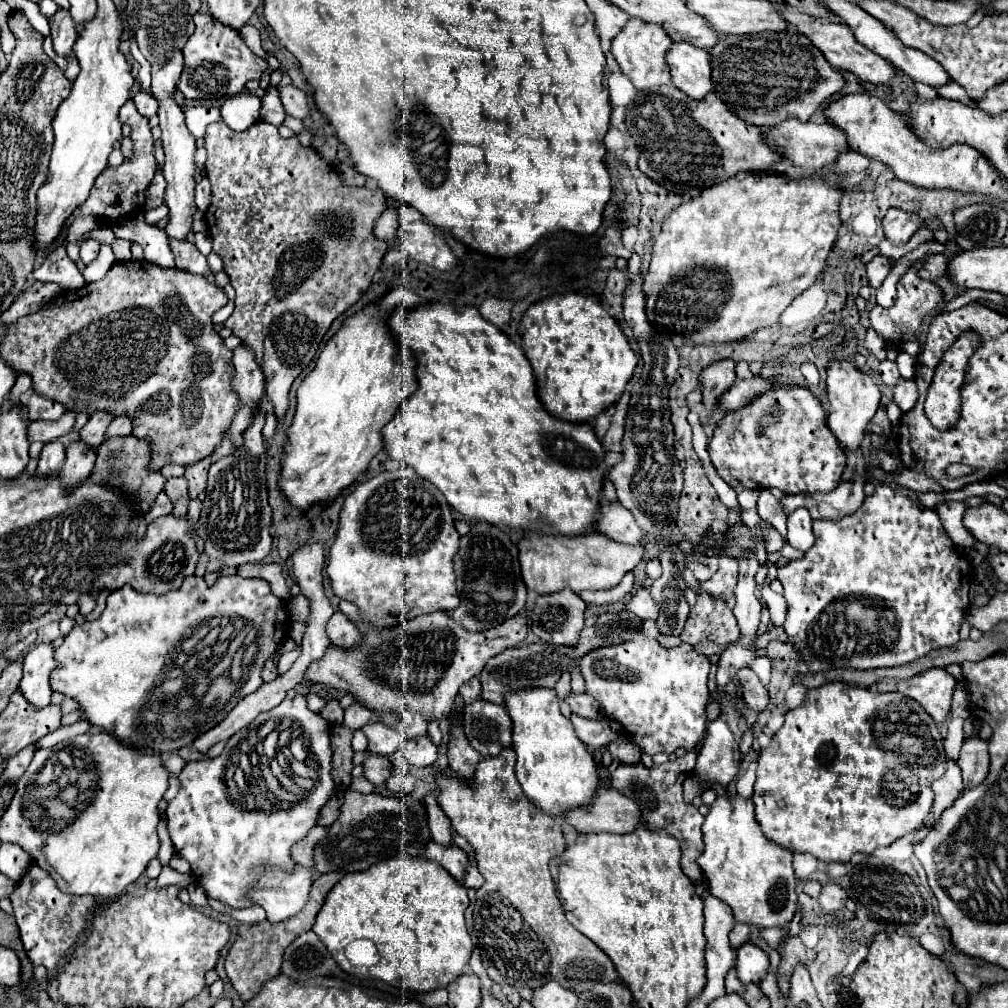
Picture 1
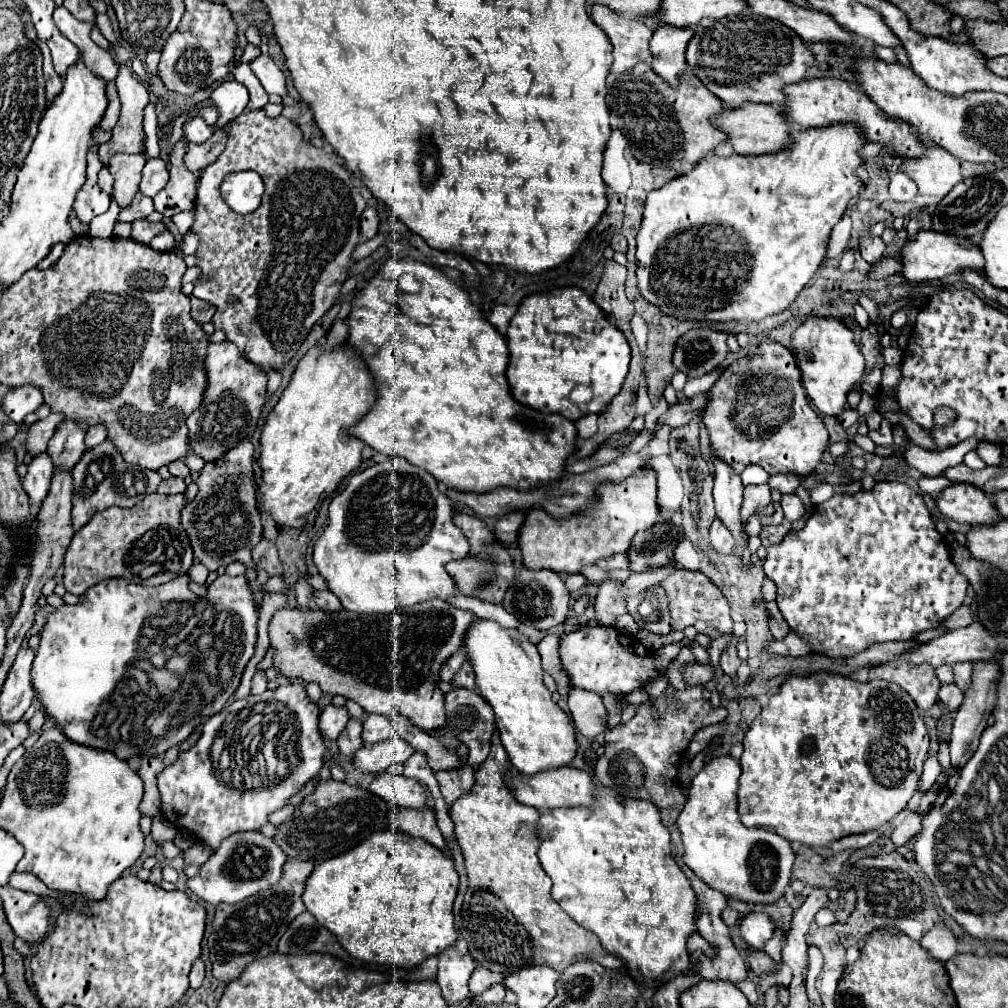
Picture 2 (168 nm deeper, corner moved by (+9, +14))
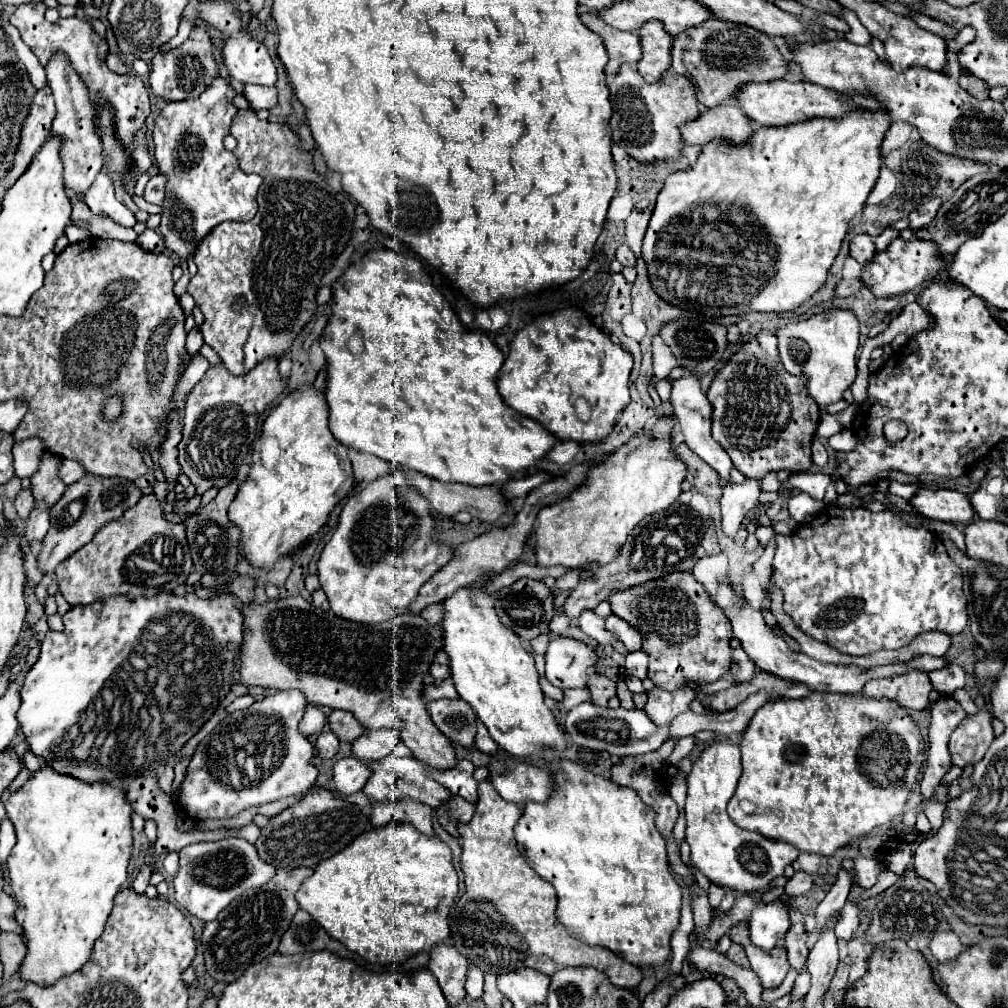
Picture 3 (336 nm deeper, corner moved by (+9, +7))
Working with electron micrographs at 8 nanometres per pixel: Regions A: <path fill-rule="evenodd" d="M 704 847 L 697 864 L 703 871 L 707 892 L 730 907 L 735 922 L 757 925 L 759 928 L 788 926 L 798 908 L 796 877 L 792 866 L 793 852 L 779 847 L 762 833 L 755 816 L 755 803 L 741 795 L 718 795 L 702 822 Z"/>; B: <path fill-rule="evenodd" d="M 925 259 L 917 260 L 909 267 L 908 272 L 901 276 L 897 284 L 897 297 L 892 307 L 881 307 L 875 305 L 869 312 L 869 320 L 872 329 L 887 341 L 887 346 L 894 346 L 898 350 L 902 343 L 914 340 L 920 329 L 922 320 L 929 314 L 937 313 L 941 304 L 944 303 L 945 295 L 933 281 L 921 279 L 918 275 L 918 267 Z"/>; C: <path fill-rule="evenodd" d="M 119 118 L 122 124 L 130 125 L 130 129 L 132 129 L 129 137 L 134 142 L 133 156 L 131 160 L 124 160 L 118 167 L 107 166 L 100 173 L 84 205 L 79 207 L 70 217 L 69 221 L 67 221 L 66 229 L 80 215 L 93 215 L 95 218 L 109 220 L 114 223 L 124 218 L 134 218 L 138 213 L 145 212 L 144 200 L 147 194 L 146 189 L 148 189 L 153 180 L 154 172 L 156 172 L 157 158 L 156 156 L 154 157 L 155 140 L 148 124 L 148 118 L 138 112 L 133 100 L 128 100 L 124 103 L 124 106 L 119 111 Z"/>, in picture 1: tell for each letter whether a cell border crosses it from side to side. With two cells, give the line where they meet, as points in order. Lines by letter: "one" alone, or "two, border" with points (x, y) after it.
A: one
B: one
C: one

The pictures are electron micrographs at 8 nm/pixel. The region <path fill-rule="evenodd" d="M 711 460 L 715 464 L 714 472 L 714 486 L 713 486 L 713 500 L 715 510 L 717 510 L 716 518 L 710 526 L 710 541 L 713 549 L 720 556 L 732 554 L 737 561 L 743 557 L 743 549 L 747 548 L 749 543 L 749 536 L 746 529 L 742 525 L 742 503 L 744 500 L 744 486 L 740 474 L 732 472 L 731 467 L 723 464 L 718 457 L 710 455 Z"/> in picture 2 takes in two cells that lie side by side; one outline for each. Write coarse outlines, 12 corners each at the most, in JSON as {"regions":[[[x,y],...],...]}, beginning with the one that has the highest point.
{"regions":[[[718,457],[713,500],[716,518],[734,538],[740,561],[749,536],[742,525],[744,486]],[[719,518],[710,527],[710,541],[720,556],[732,554],[735,541]]]}

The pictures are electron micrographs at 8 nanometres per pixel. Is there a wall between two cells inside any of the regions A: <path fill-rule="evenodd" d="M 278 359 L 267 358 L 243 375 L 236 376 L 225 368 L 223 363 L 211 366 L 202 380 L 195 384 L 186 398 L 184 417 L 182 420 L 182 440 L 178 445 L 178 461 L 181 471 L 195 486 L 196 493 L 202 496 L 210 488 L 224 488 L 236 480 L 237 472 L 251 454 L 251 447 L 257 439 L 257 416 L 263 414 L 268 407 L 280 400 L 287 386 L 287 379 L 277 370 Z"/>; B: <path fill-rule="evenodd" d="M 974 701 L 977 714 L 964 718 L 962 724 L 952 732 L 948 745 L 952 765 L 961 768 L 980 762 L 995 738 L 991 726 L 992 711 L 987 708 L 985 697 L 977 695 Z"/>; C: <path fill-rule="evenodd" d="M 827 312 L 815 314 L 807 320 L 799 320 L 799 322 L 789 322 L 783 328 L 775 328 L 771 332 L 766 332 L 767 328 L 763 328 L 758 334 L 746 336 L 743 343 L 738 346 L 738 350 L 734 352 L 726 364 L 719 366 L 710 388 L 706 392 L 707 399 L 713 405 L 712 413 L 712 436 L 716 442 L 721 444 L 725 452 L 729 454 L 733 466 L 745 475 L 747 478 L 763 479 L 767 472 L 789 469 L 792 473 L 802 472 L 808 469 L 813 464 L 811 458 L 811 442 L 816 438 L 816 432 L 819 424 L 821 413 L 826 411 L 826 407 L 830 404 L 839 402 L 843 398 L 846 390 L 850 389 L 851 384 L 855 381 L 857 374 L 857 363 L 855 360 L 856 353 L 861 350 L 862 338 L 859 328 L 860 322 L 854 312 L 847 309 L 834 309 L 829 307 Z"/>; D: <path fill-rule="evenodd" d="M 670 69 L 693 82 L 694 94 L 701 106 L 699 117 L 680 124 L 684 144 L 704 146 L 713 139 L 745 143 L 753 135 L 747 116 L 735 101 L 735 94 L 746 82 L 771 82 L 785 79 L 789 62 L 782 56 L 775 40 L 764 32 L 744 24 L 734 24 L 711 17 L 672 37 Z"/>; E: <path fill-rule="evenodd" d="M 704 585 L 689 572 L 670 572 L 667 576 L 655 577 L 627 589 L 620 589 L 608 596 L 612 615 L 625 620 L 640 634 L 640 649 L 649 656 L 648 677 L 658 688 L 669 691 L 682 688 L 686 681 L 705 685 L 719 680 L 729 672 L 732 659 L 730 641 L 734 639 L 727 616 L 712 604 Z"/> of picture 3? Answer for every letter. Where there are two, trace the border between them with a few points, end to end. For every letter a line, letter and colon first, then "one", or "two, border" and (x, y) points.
A: one
B: one
C: two, border (775, 330), (779, 361), (791, 374), (801, 376), (805, 380), (808, 394), (822, 412)
D: two, border (735, 103), (725, 101), (701, 108)
E: one

